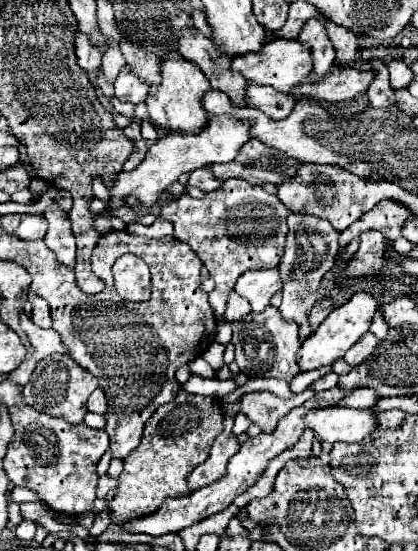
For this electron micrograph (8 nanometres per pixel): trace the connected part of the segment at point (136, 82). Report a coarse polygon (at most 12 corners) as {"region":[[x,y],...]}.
{"region":[[122,67],[116,81],[116,97],[142,103],[148,83]]}

